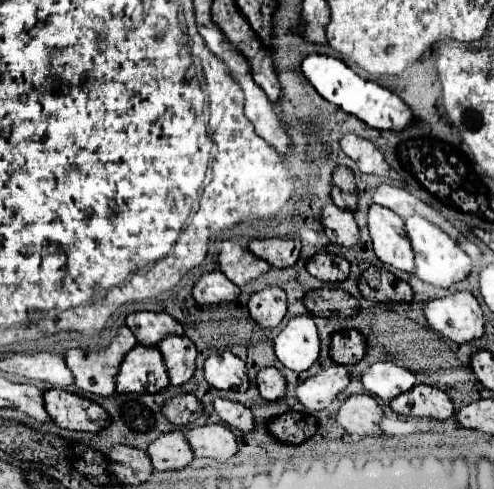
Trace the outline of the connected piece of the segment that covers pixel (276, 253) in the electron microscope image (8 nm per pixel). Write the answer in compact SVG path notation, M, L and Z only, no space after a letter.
M258 239L250 243L250 251L270 263L272 267L286 269L300 259L300 241L286 241L286 239Z

